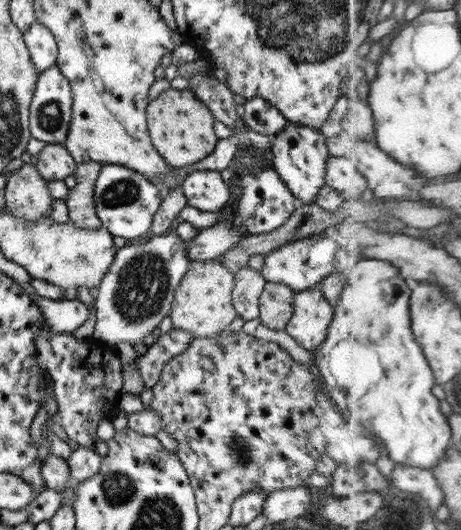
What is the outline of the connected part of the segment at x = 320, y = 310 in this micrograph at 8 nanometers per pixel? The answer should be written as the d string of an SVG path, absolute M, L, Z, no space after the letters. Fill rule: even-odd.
M317 287L295 292L293 306L294 311L286 324L285 330L297 341L299 346L313 353L326 340L330 322L334 317L334 306Z

